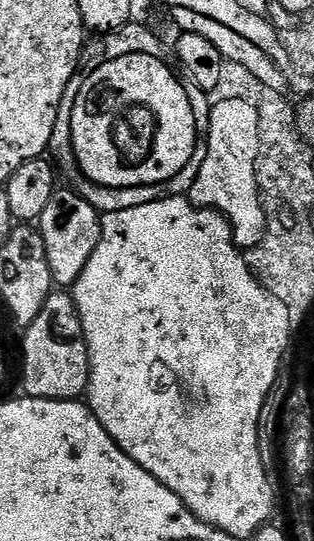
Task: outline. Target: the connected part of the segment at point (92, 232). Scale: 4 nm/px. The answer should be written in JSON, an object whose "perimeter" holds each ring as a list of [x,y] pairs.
{"perimeter":[[[58,190],[53,193],[51,202],[47,202],[47,210],[43,210],[41,215],[39,231],[47,250],[47,266],[51,266],[54,285],[69,290],[76,284],[79,274],[83,274],[83,266],[91,262],[95,246],[99,246],[101,216],[75,191],[66,191]]]}

